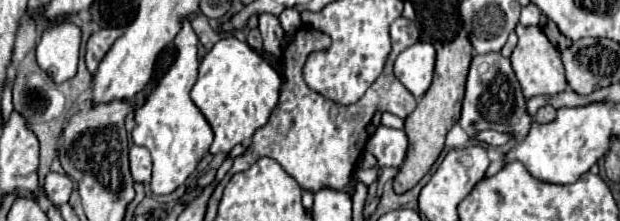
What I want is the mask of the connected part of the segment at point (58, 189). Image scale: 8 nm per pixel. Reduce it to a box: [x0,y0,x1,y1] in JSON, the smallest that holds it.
[44,173,72,205]

